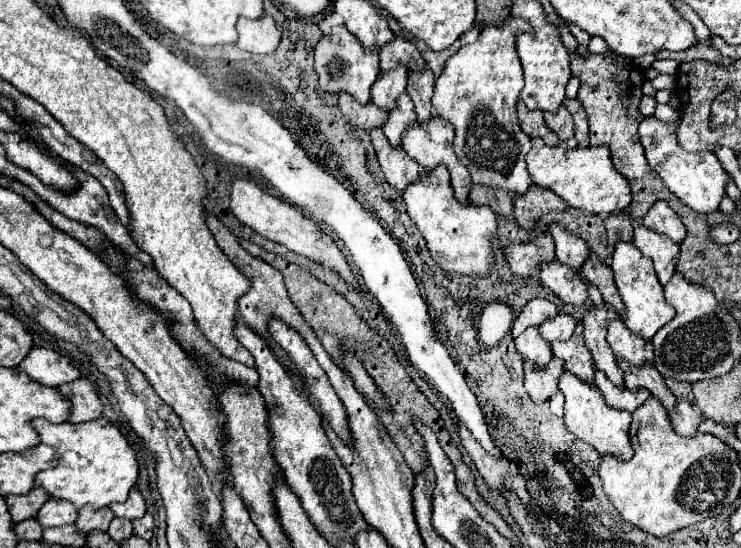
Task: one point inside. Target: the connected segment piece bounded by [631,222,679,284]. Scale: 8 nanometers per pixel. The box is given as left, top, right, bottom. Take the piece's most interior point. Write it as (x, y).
(664, 252)

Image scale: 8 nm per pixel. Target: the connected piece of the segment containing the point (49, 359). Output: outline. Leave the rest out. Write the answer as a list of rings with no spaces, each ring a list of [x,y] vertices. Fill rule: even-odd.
[[[33,348],[19,368],[25,370],[35,382],[47,386],[61,386],[81,376],[77,366],[73,366],[67,356],[49,348]]]

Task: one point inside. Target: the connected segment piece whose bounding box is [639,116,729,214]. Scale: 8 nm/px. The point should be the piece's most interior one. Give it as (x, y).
(697, 178)

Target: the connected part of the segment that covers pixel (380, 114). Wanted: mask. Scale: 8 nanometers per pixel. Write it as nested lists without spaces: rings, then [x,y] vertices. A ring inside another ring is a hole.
[[[341,92],[339,94],[339,108],[345,120],[353,124],[355,128],[371,130],[377,126],[383,126],[387,120],[387,112],[383,108],[377,108],[373,102],[369,104],[359,104],[351,94]]]

